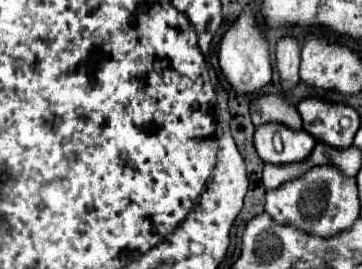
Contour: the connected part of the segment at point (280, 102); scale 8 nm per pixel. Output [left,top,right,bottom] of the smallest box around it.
[251,94,301,130]

